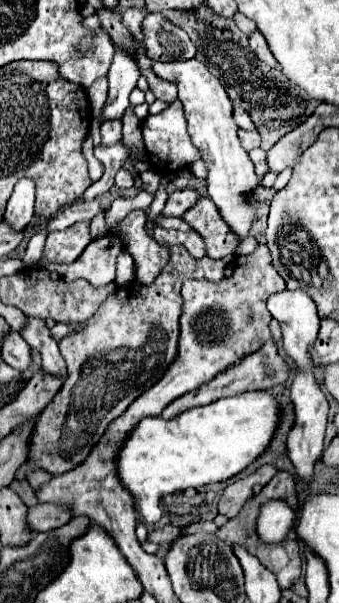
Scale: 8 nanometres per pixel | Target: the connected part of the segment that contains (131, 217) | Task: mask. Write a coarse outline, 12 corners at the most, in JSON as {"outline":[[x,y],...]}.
{"outline":[[145,210],[113,230],[123,234],[137,280],[151,284],[169,262],[169,248],[145,232]]}

